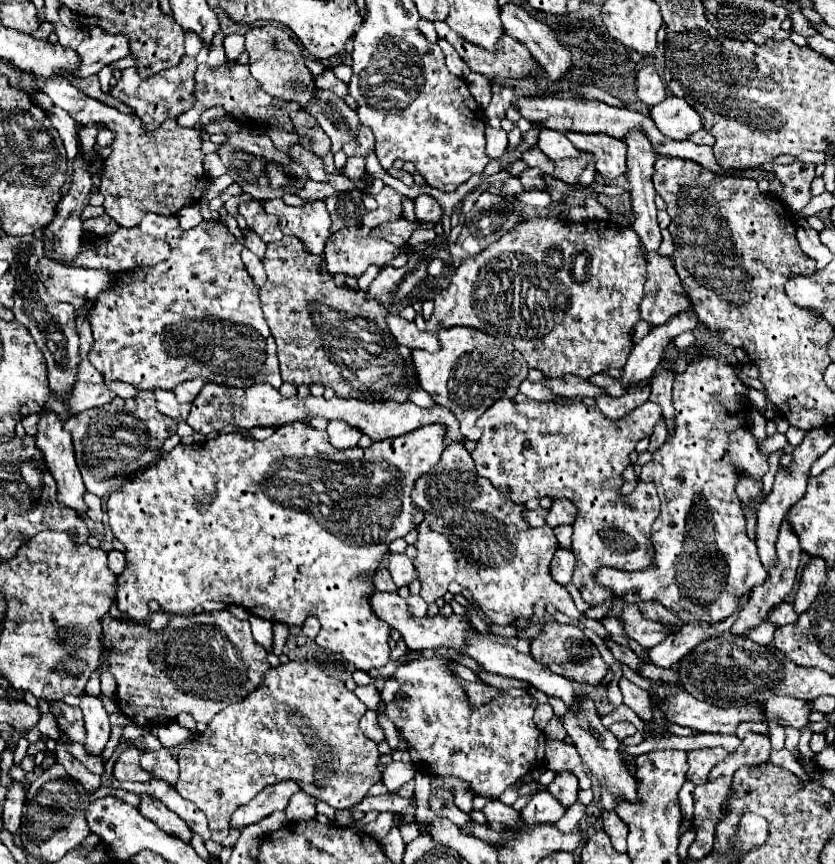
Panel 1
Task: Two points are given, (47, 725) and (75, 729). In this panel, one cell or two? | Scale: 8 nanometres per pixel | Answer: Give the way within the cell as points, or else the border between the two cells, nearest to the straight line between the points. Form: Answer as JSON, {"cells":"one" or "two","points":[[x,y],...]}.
{"cells":"two","points":[[50,710],[55,716],[55,721],[57,721],[59,729],[63,733]]}

